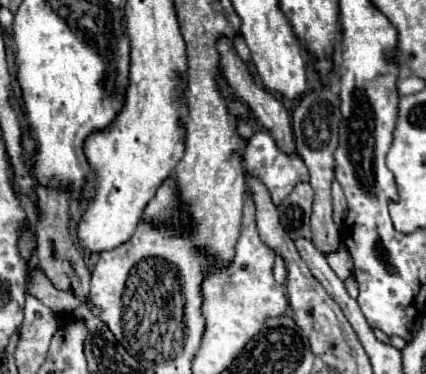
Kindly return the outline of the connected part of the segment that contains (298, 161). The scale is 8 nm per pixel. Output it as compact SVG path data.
M258 130L248 140L248 176L260 178L260 182L268 188L272 202L278 206L292 192L292 188L296 184L308 180L308 168L304 166L304 162L298 154L280 150L276 146L276 140L272 138L272 134L268 134L268 130Z

